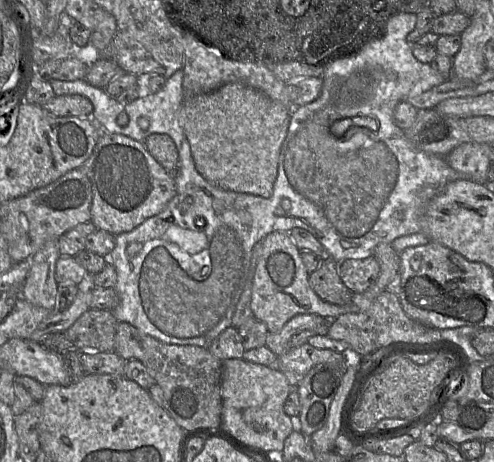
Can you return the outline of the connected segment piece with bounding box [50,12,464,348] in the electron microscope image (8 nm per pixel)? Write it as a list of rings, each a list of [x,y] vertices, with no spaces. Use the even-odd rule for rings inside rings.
[[[398,12],[390,17],[386,25],[385,33],[381,37],[369,41],[359,52],[351,56],[337,58],[322,65],[323,72],[321,78],[323,86],[319,97],[311,103],[295,107],[291,112],[287,135],[281,146],[278,173],[274,183],[273,193],[269,198],[223,190],[208,182],[196,170],[189,142],[185,136],[183,127],[179,122],[180,107],[184,100],[182,89],[182,69],[177,70],[172,76],[170,76],[166,80],[163,88],[158,92],[143,92],[141,96],[125,105],[119,103],[116,98],[109,96],[104,89],[91,86],[85,80],[61,81],[51,79],[50,85],[56,96],[74,94],[82,95],[92,103],[93,113],[91,118],[101,131],[122,134],[140,142],[144,142],[149,135],[154,133],[166,134],[174,141],[178,151],[177,168],[179,173],[174,179],[176,184],[175,196],[169,201],[162,212],[146,219],[132,231],[124,232],[115,236],[116,244],[108,257],[108,261],[114,265],[117,272],[117,282],[114,289],[117,292],[119,302],[112,310],[112,314],[115,318],[119,322],[128,322],[141,332],[167,344],[195,345],[208,348],[211,342],[217,338],[220,333],[222,333],[226,328],[232,326],[232,317],[236,304],[239,301],[247,280],[249,278],[251,280],[251,255],[253,246],[257,242],[262,241],[268,234],[272,232],[289,232],[293,228],[304,228],[321,243],[324,249],[324,255],[339,263],[346,259],[362,259],[373,256],[374,249],[378,244],[391,243],[400,236],[420,232],[420,217],[424,213],[424,210],[430,200],[448,183],[458,179],[464,179],[464,176],[448,165],[445,159],[446,156],[429,154],[418,150],[406,137],[404,130],[399,128],[393,119],[394,110],[398,103],[404,101],[408,97],[422,94],[423,92],[426,92],[446,81],[446,78],[434,70],[429,63],[421,63],[414,57],[413,45],[407,41],[407,36],[414,30],[416,22],[416,14]],[[122,112],[125,112],[129,118],[127,125],[123,127],[119,126],[116,122],[117,116]],[[141,117],[149,120],[149,126],[145,130],[141,129],[137,122]],[[343,119],[351,119],[350,126],[343,136],[335,137],[331,133],[330,127],[334,122],[341,121]]]

